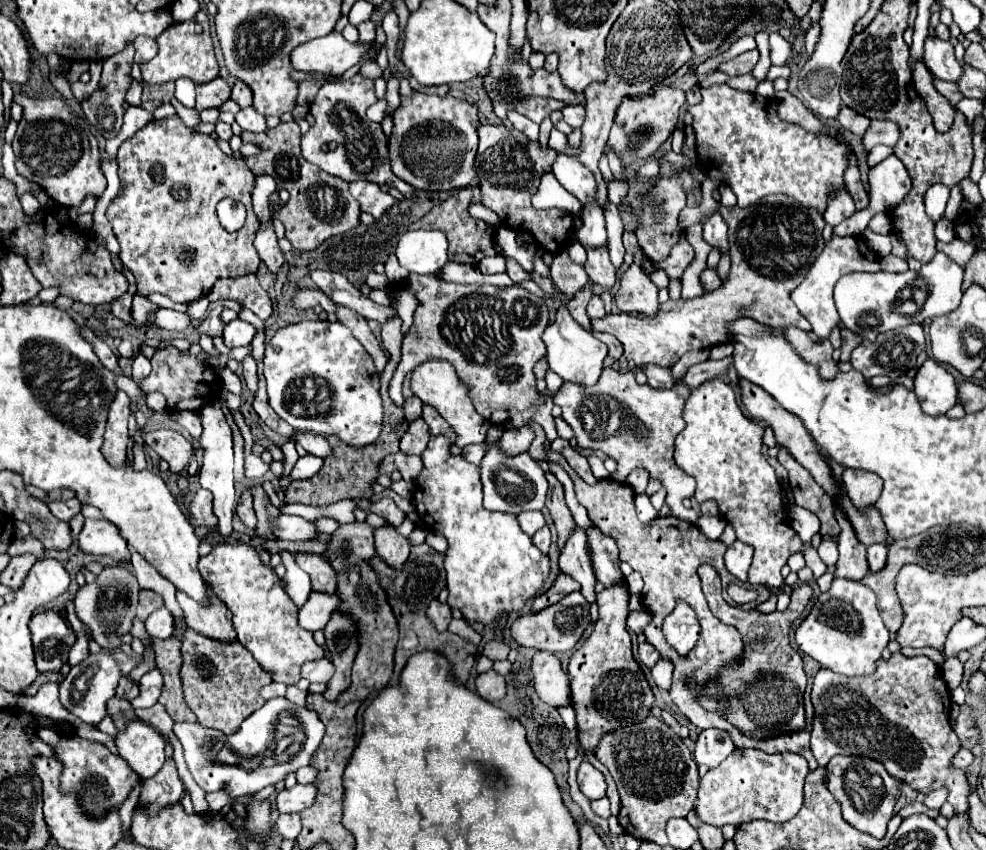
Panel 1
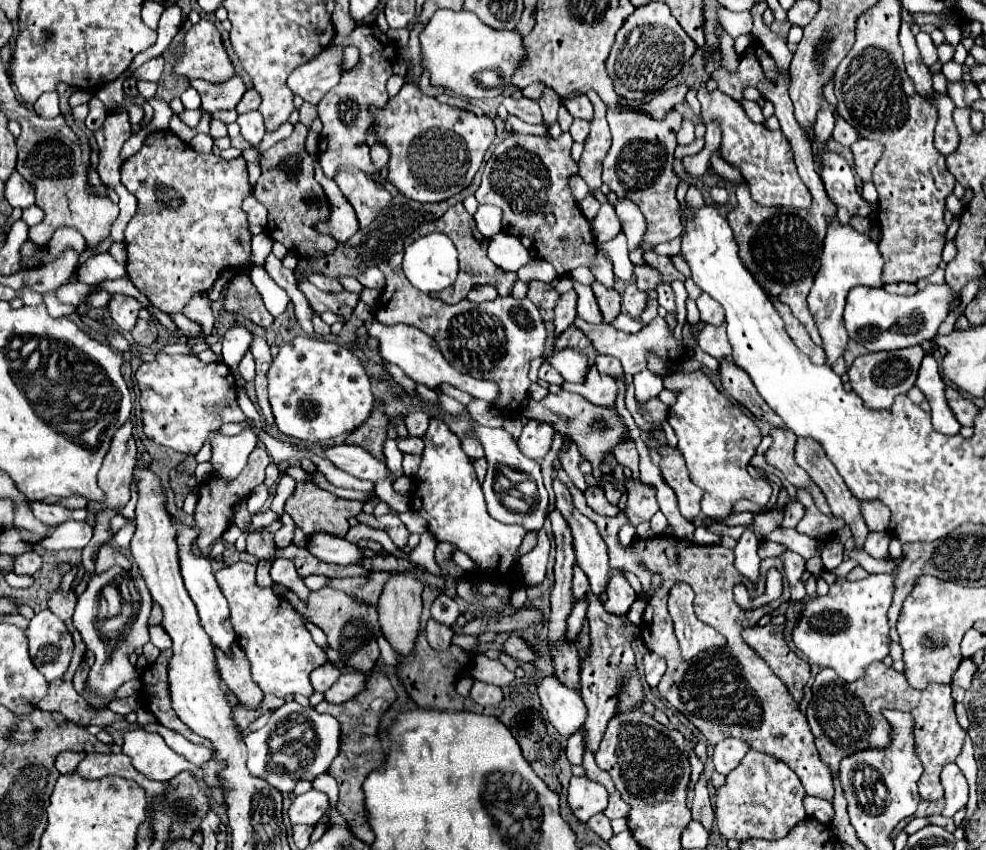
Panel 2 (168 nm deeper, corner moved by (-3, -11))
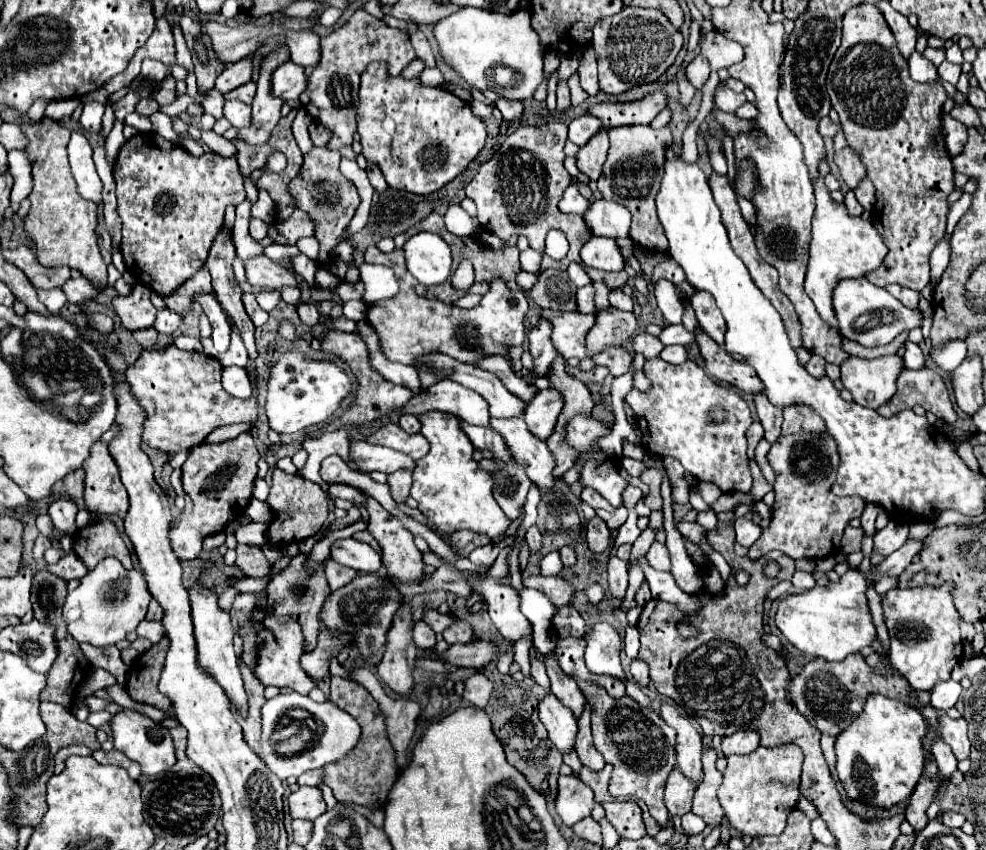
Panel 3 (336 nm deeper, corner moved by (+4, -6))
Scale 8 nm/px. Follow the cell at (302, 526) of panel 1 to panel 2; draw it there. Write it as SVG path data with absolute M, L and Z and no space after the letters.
M317 532L315 536L307 538L305 548L319 560L323 562L333 562L333 564L357 564L357 560L363 556L361 550L355 544L349 544L343 538L329 536L327 532Z

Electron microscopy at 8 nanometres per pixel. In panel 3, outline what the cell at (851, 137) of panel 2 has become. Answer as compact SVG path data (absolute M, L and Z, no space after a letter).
M824 117L824 119L818 123L818 133L820 133L822 137L834 137L834 135L838 133L838 125L834 125L834 123L830 121L830 117Z

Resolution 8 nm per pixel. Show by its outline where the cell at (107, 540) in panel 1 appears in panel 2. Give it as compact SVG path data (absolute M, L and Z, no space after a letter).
M67 522L57 526L51 536L41 540L41 546L47 550L65 550L65 548L85 548L93 536L93 528L85 522Z

